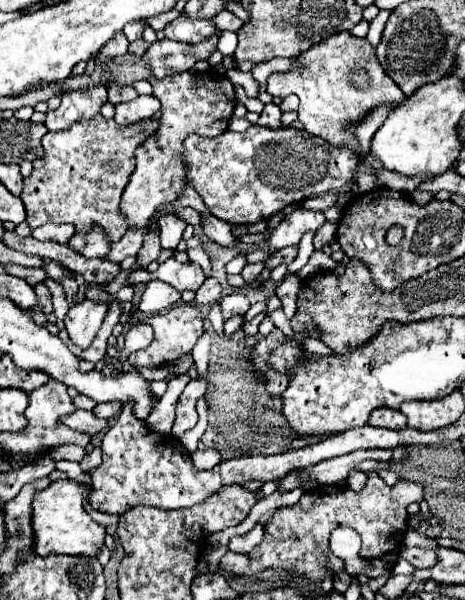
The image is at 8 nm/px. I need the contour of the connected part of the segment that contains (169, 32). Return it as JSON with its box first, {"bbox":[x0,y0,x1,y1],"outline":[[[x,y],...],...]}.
{"bbox":[164,17,218,43],"outline":[[[178,17],[170,21],[164,27],[164,33],[168,39],[182,41],[182,43],[200,43],[210,39],[218,27],[210,19],[190,19],[190,17]]]}

